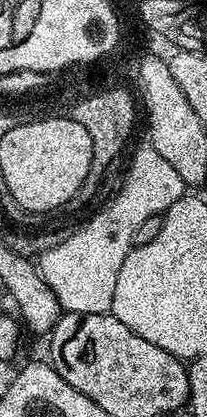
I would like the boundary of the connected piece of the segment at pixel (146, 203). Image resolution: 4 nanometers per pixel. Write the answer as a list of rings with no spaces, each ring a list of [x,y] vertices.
[[[143,141],[133,153],[125,179],[114,195],[72,237],[39,257],[37,266],[60,306],[73,315],[108,314],[113,303],[114,286],[125,257],[135,242],[137,228],[148,217],[166,214],[169,205],[185,194],[185,184],[169,161],[151,142]]]

